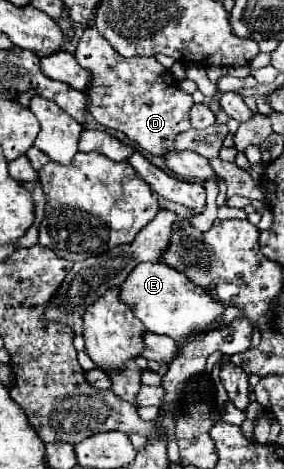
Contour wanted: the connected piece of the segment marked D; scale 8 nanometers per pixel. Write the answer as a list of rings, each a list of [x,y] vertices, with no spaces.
[[[87,27],[75,51],[75,59],[91,73],[91,83],[85,93],[93,119],[105,129],[125,133],[139,149],[161,157],[173,147],[177,133],[191,127],[191,95],[181,91],[179,81],[175,81],[171,71],[157,63],[155,57],[121,57],[95,27]]]

